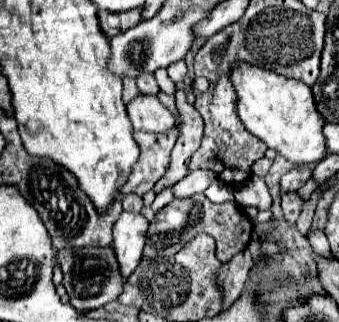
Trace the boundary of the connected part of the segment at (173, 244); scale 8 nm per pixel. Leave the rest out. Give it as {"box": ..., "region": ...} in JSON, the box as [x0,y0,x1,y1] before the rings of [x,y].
{"box":[146,193,252,263],"region":[[[196,193],[196,197],[184,197],[184,201],[174,199],[164,209],[160,209],[146,233],[146,257],[172,257],[176,255],[196,233],[208,233],[216,239],[216,257],[226,263],[236,253],[244,251],[252,239],[252,221],[238,207],[236,201],[212,203],[204,193]]]}

